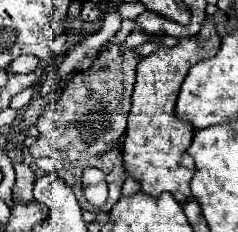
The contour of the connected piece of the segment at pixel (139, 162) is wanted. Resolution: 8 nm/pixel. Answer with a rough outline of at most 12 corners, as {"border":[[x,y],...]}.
{"border":[[214,20],[142,58],[124,168],[148,196],[192,198],[192,128],[174,106],[220,48]]}

